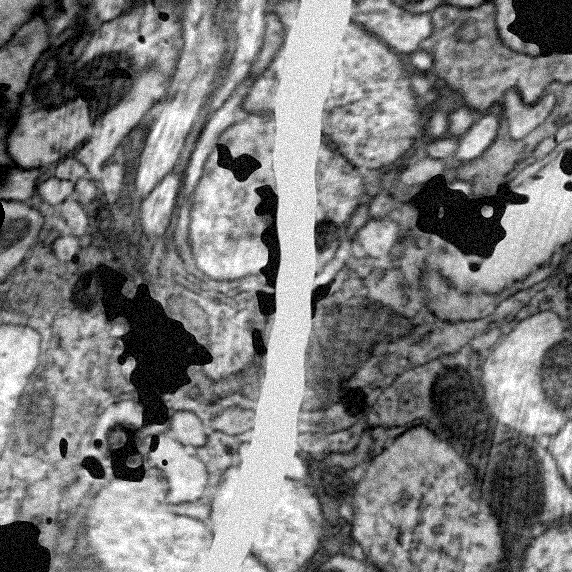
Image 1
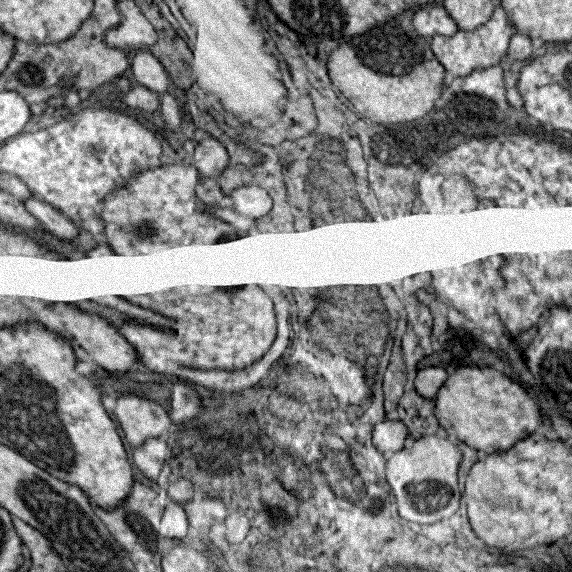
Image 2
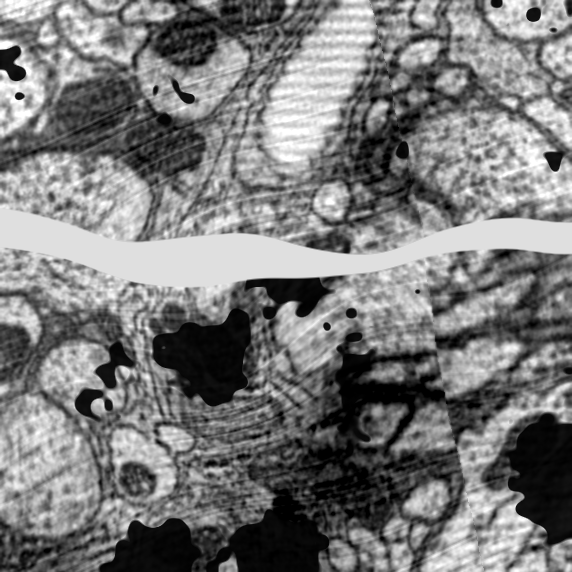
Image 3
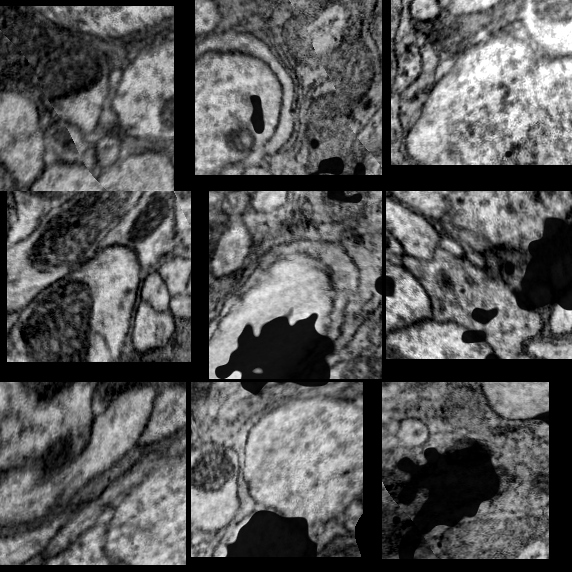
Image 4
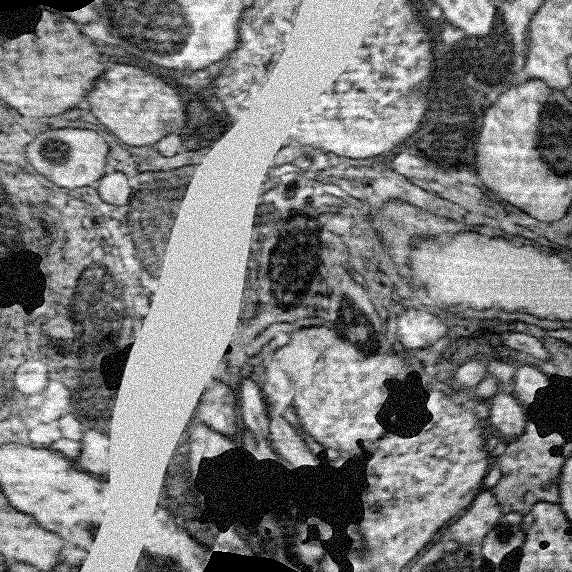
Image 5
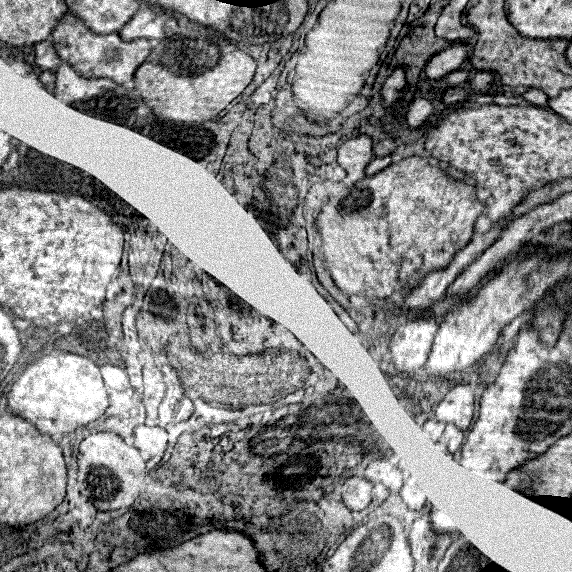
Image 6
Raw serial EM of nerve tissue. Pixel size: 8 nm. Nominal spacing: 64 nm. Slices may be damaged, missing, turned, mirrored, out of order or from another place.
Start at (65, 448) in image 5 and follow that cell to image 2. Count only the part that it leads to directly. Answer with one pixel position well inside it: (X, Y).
(149, 458)

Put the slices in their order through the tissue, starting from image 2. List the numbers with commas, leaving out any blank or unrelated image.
2, 4, 1, 6, 3, 5

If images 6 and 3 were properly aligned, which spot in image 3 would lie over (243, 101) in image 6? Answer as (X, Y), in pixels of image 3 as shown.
(240, 98)

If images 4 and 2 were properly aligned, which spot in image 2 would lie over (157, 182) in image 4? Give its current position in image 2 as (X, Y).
(570, 10)

